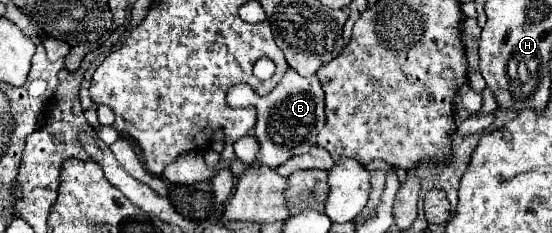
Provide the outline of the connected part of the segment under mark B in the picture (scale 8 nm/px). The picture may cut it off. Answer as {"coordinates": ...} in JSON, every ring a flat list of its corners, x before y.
{"coordinates":[[292,68,282,76,280,84,264,98,256,96,246,84,236,84,228,92,230,106,256,106,258,122,256,122,256,138,260,142,260,154,254,164,266,164,270,168,278,168,286,160,298,154,306,154,314,144,320,128,324,126,324,90,318,76,300,76]]}

